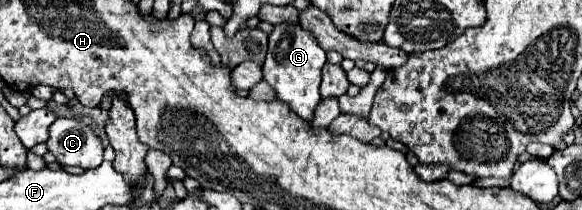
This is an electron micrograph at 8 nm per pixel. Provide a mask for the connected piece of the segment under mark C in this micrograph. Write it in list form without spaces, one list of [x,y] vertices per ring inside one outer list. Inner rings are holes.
[[[59,117],[49,127],[49,153],[65,167],[93,169],[103,161],[103,145],[99,137],[77,119]]]

